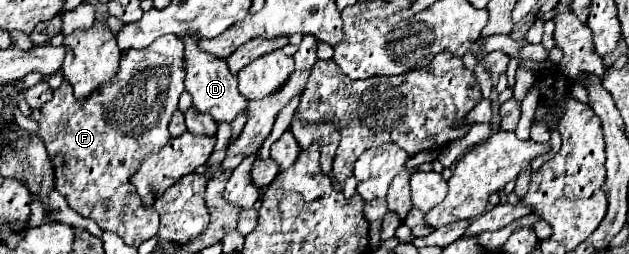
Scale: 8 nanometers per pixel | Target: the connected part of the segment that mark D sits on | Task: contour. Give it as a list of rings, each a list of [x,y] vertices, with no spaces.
[[[186,34],[186,36],[182,36],[182,42],[186,46],[186,52],[184,52],[186,92],[192,96],[196,108],[204,114],[210,114],[216,122],[232,122],[236,118],[236,114],[240,114],[248,106],[248,100],[244,100],[242,94],[238,92],[238,78],[236,78],[236,74],[230,72],[228,60],[200,50],[200,46],[198,46],[200,36]]]

